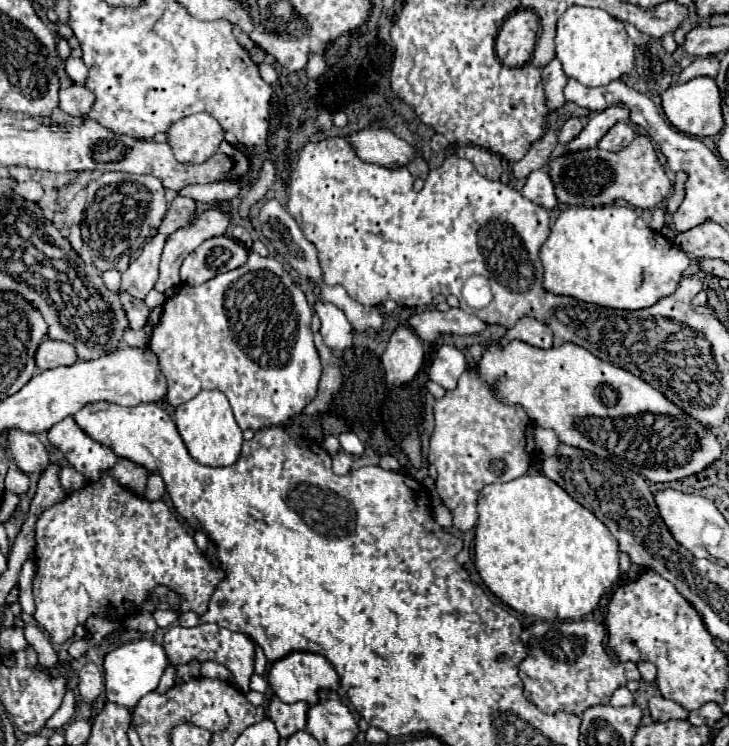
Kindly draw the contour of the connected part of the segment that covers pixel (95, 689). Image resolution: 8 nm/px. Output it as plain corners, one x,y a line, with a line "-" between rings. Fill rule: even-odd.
90,662
80,670
78,676
80,676
78,688
80,688
82,700
86,704
94,704
102,694
102,672
96,668
96,664

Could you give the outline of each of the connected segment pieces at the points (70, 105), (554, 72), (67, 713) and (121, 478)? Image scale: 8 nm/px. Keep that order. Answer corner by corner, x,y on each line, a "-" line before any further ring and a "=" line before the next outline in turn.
66,86
66,88
60,88
60,100
58,100
58,106
66,112
66,114
72,114
72,116
84,116
90,112
92,108
92,102
94,102
94,94
84,88
84,86
=
552,58
544,68
542,68
542,82
548,98
548,108
550,110
560,110
564,106
564,86
566,86
566,74
562,70
562,64
558,58
=
66,690
66,696
64,696
62,706
48,718
46,728
60,730
62,726
66,726
72,720
72,716
74,716
74,694
72,694
72,690
=
122,458
112,468
112,476
116,476
116,482
124,484
124,488
132,488
132,492
136,492
136,496
144,496
144,488
146,488
146,482
148,482
148,472
142,466
136,466
130,460

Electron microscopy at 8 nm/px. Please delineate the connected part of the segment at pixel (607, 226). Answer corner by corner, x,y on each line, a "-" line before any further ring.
568,206
552,226
550,238
542,244
540,258
544,264
544,288
548,292
620,310
648,308
654,306
660,298
670,296
676,290
682,272
690,264
688,256
676,244
670,244
662,234
648,228
648,224
636,214
636,210
628,206

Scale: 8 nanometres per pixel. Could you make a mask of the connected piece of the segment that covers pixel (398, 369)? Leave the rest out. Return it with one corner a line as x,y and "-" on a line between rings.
406,326
396,328
390,336
386,350
382,352
382,364
386,380
394,386
410,382
420,370
424,360
422,340

